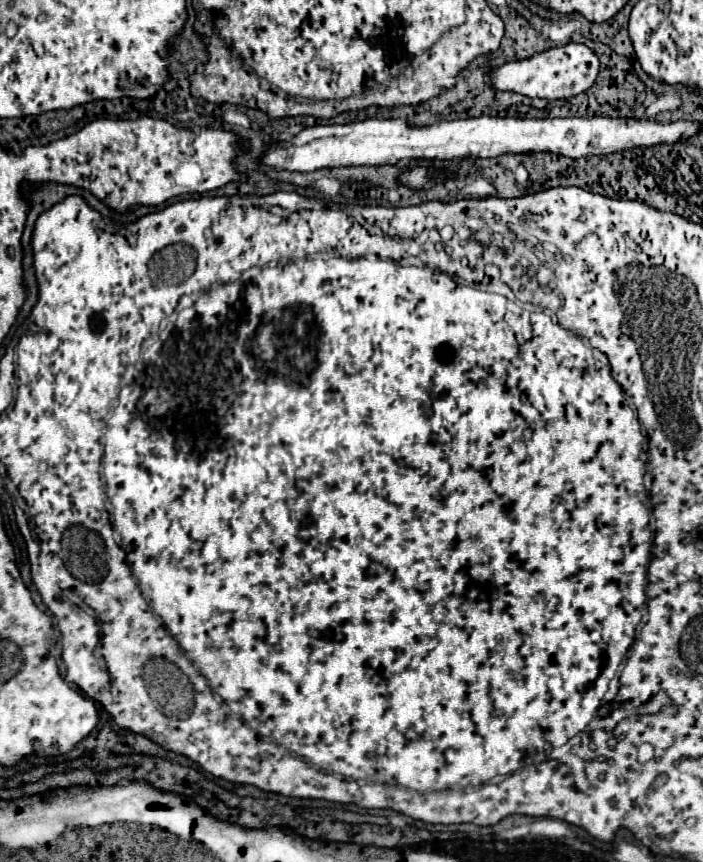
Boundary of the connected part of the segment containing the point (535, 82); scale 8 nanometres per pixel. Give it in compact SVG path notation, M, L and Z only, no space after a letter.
M569 42L565 46L549 48L541 54L535 54L527 60L507 62L495 68L491 84L499 90L513 90L529 98L571 98L587 92L599 74L599 58L585 44Z

